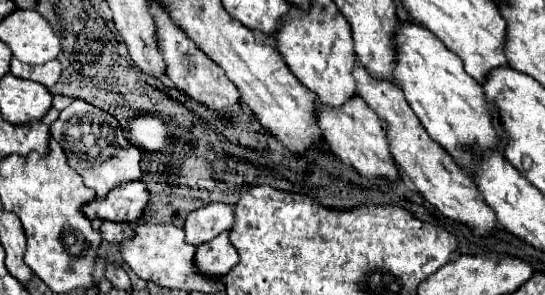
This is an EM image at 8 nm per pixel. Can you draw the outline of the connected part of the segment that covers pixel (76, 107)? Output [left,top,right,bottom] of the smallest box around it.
[50,100,140,198]

